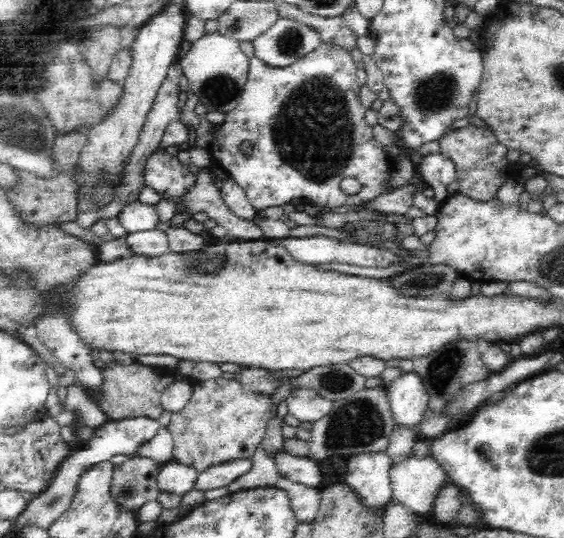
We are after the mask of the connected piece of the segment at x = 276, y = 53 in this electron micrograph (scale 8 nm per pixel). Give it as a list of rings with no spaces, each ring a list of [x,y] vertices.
[[[279,18],[266,33],[252,41],[254,56],[262,63],[284,68],[316,49],[321,40],[313,27]]]

